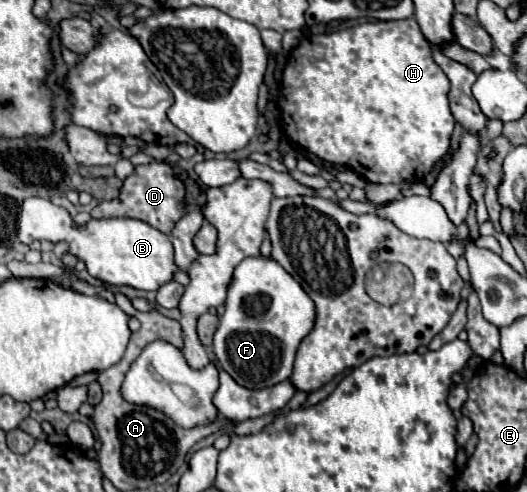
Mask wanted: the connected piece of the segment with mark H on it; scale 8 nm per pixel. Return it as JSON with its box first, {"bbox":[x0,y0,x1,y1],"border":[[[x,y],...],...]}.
{"bbox":[283,17,455,183],"border":[[[413,17],[361,23],[331,35],[305,37],[283,71],[287,135],[319,159],[347,165],[371,183],[423,181],[451,147],[455,119],[449,109],[449,79],[433,61],[431,47]]]}

